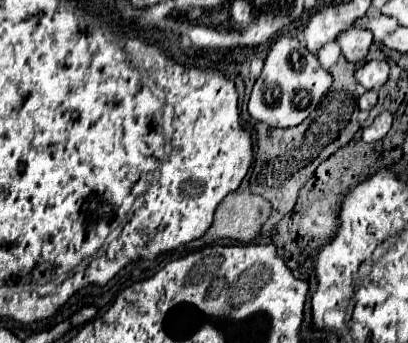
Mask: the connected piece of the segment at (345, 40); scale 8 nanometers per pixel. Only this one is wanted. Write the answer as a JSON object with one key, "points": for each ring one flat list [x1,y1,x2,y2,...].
{"points":[[351,28,337,38,337,44,341,46,341,52,349,62,359,64,369,54,369,48,373,44,373,34,371,34,371,30]]}

